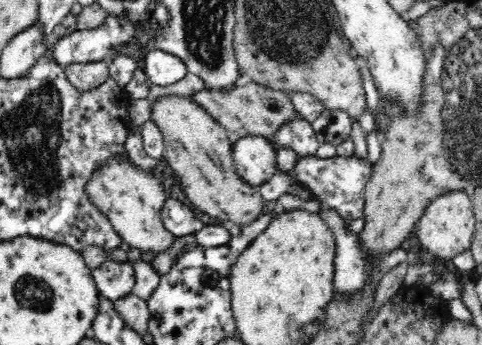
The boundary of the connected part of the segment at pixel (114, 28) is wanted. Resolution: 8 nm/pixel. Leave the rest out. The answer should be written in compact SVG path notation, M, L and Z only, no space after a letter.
M107 16L105 24L93 30L79 30L61 39L57 39L51 48L53 62L65 70L71 64L85 64L103 61L108 52L117 44L136 40L139 26L131 26L122 18Z

